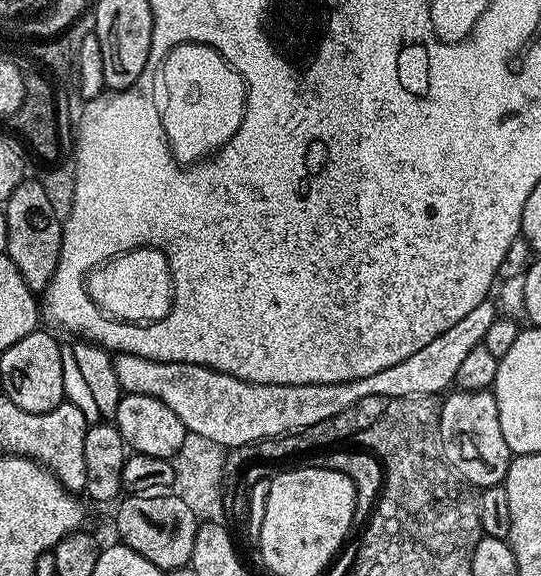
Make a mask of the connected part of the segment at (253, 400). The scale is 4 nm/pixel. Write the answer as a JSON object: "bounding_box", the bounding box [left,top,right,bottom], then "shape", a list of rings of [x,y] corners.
{"bounding_box":[112,301,499,449],"shape":[[[486,301],[475,305],[475,309],[471,309],[471,313],[467,313],[467,317],[463,317],[459,321],[455,321],[455,325],[451,325],[451,329],[447,329],[447,333],[439,333],[439,337],[435,337],[435,341],[423,345],[423,349],[419,349],[419,353],[411,353],[411,357],[407,357],[407,361],[399,361],[399,365],[391,365],[391,369],[381,369],[379,373],[373,373],[371,377],[363,377],[355,381],[345,381],[343,383],[312,383],[311,385],[263,385],[262,383],[248,383],[242,379],[236,379],[230,375],[224,375],[221,371],[212,371],[209,367],[199,367],[194,363],[160,363],[159,361],[151,361],[147,357],[139,357],[138,355],[123,355],[120,353],[112,356],[112,364],[117,378],[118,385],[122,392],[126,395],[142,395],[143,397],[155,397],[155,401],[163,401],[163,405],[167,405],[167,409],[171,409],[175,413],[175,417],[179,417],[179,421],[183,421],[186,432],[194,431],[200,436],[207,437],[218,443],[224,449],[230,447],[238,447],[239,445],[247,445],[248,443],[260,443],[263,439],[273,439],[276,435],[288,435],[291,431],[299,431],[302,427],[310,427],[311,425],[319,425],[319,421],[325,421],[327,417],[333,417],[335,413],[341,413],[347,406],[353,405],[355,401],[359,401],[359,397],[373,397],[382,395],[386,400],[402,399],[408,395],[427,395],[437,397],[442,394],[452,384],[456,371],[459,370],[459,364],[467,358],[467,353],[471,353],[471,349],[482,346],[485,341],[487,329],[491,329],[494,319],[498,318],[499,311],[492,307],[492,302]]]}

